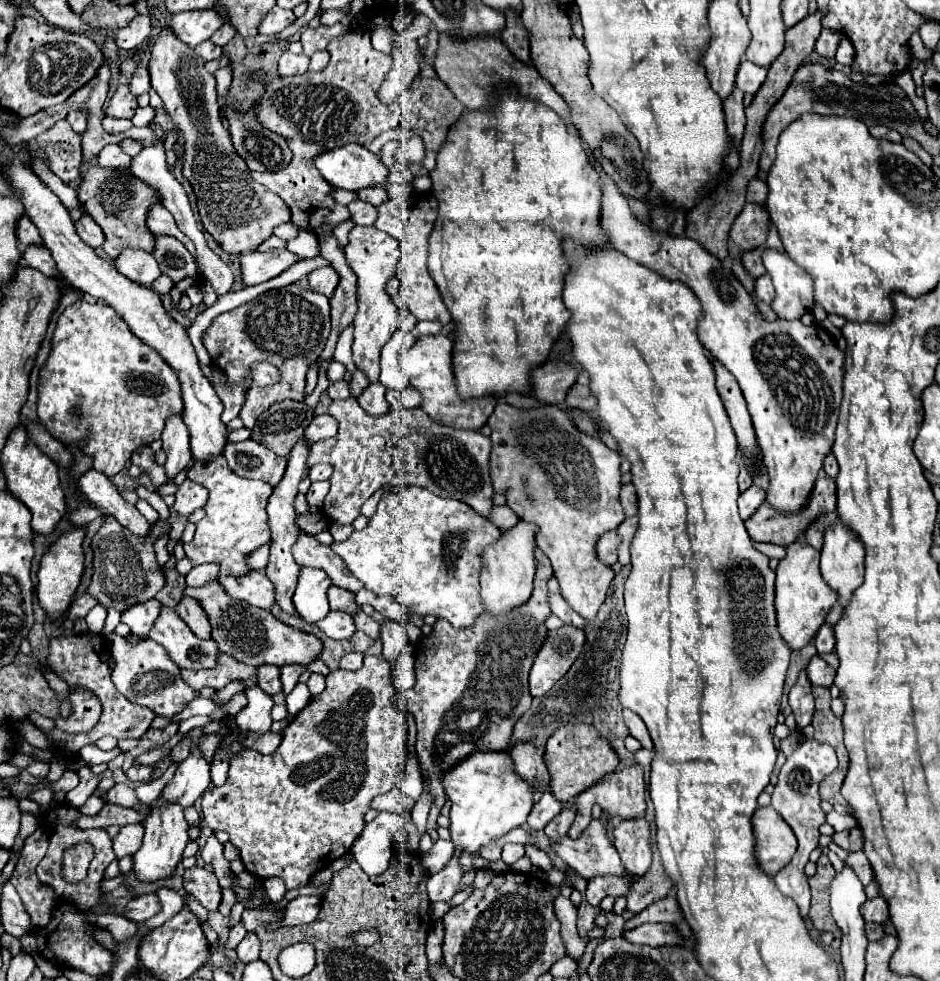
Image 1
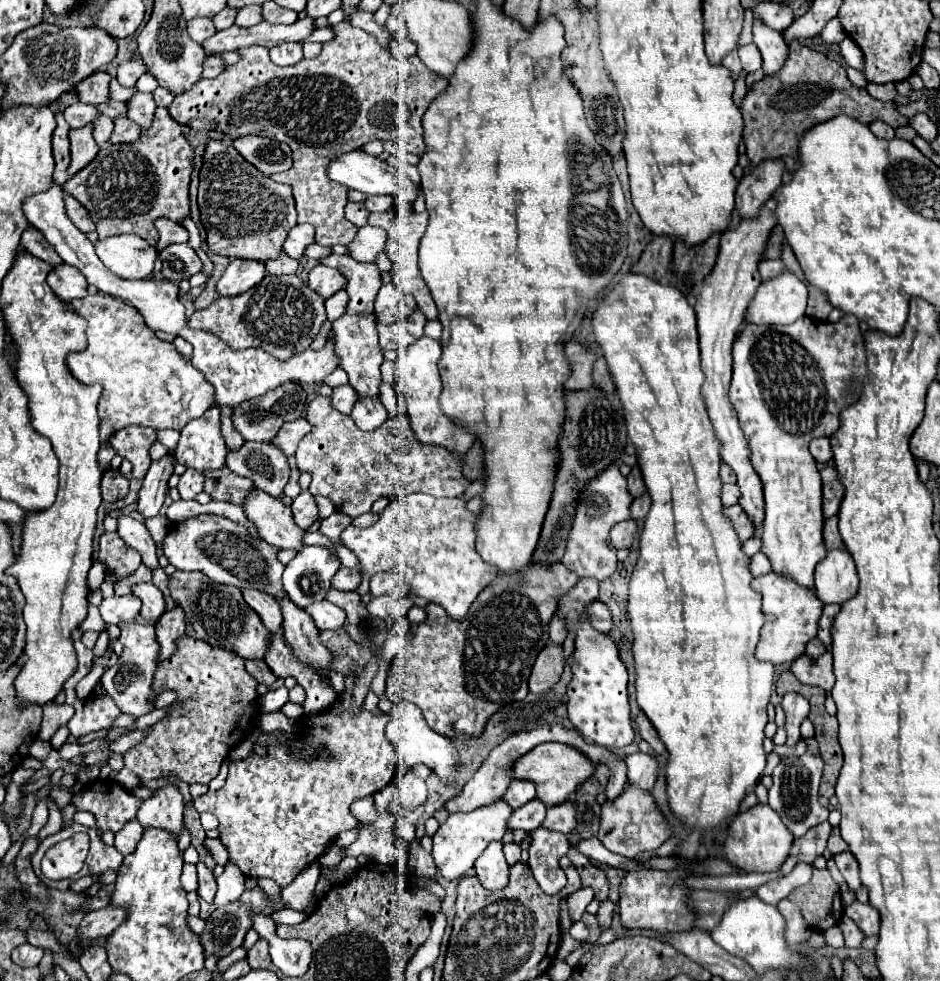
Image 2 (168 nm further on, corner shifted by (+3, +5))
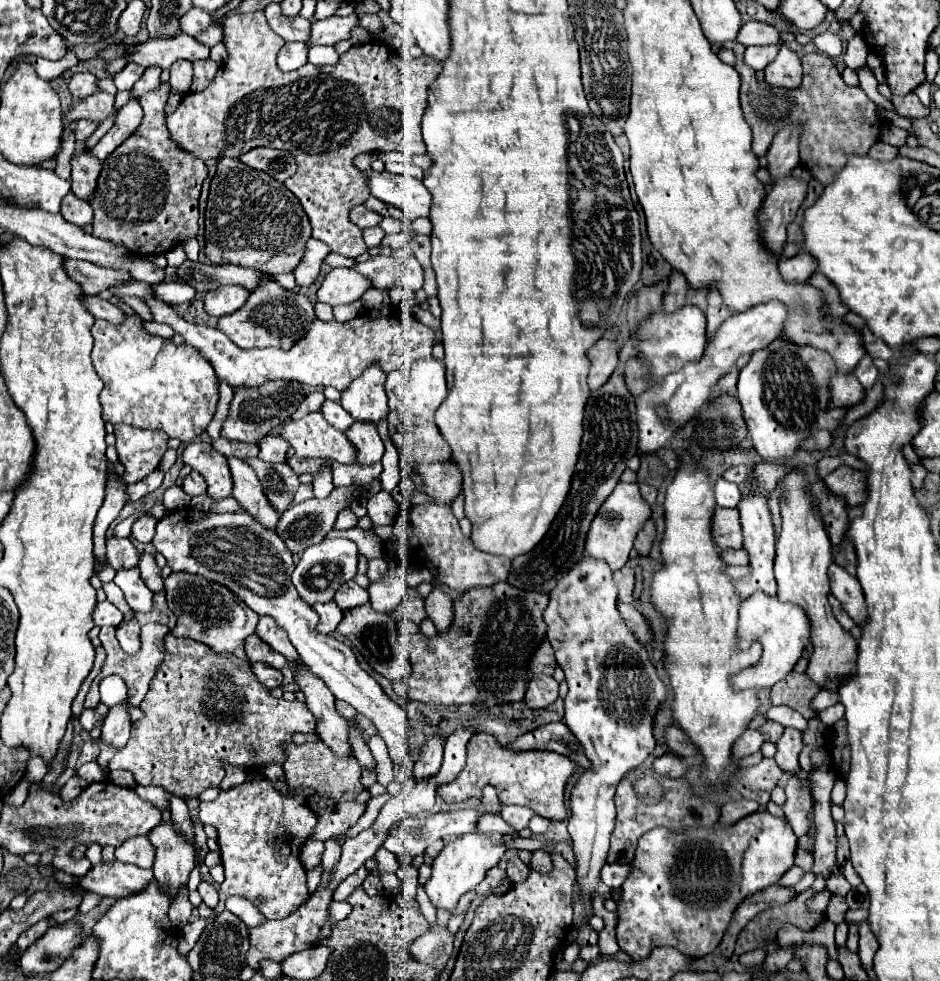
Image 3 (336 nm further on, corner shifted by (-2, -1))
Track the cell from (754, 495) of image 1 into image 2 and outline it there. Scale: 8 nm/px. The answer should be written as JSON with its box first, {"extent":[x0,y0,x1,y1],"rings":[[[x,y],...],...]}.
{"extent":[721,484,741,506],"rings":[[[723,484],[723,494],[721,494],[721,500],[725,506],[733,506],[733,504],[739,504],[741,500],[741,492],[735,484]]]}

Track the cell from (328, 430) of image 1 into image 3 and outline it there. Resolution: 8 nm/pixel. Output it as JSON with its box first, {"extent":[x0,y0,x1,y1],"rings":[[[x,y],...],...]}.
{"extent":[258,436,290,464],"rings":[[[266,436],[260,442],[260,454],[258,458],[272,464],[272,462],[284,462],[284,454],[290,448],[290,444],[286,440],[282,440],[280,436]]]}

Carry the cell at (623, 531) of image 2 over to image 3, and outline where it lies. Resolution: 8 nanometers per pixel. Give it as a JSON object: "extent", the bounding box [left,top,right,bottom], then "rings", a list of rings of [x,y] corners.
{"extent":[634,520,656,556],"rings":[[[648,520],[648,522],[644,524],[644,528],[638,532],[636,542],[634,542],[634,548],[636,548],[638,552],[642,552],[642,556],[646,556],[646,552],[650,552],[650,548],[652,548],[654,538],[656,538],[656,524],[654,524],[652,520]]]}

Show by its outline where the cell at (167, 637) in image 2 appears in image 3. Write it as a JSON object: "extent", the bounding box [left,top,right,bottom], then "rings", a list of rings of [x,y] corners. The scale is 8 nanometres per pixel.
{"extent":[84,624,170,709],"rings":[[[144,624],[140,628],[140,640],[142,640],[142,648],[136,652],[136,654],[126,654],[122,652],[116,636],[114,636],[114,628],[112,626],[102,626],[100,628],[100,640],[102,640],[102,646],[106,648],[106,662],[104,662],[104,668],[102,668],[102,674],[97,676],[91,684],[89,692],[85,698],[84,708],[93,709],[100,703],[99,696],[99,684],[103,678],[110,676],[110,674],[118,674],[124,682],[126,682],[126,688],[128,688],[128,706],[140,706],[142,698],[146,696],[148,692],[148,686],[150,686],[150,680],[154,678],[154,672],[156,672],[156,666],[162,662],[162,638],[170,632],[168,626],[162,626],[162,624]]]}

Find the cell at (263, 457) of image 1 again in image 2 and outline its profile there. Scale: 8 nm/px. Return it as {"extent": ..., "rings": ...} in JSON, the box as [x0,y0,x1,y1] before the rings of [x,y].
{"extent":[227,442,289,498],"rings":[[[245,442],[239,450],[229,450],[227,468],[235,474],[251,478],[259,490],[275,498],[283,494],[289,480],[287,456],[273,444]]]}

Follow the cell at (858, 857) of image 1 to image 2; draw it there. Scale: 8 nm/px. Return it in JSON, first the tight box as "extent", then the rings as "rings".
{"extent":[833,852,861,890],"rings":[[[841,852],[841,854],[835,854],[833,860],[835,860],[837,868],[841,870],[849,888],[857,890],[861,886],[861,878],[859,878],[859,866],[857,866],[857,860],[853,858],[853,854],[851,852]]]}

